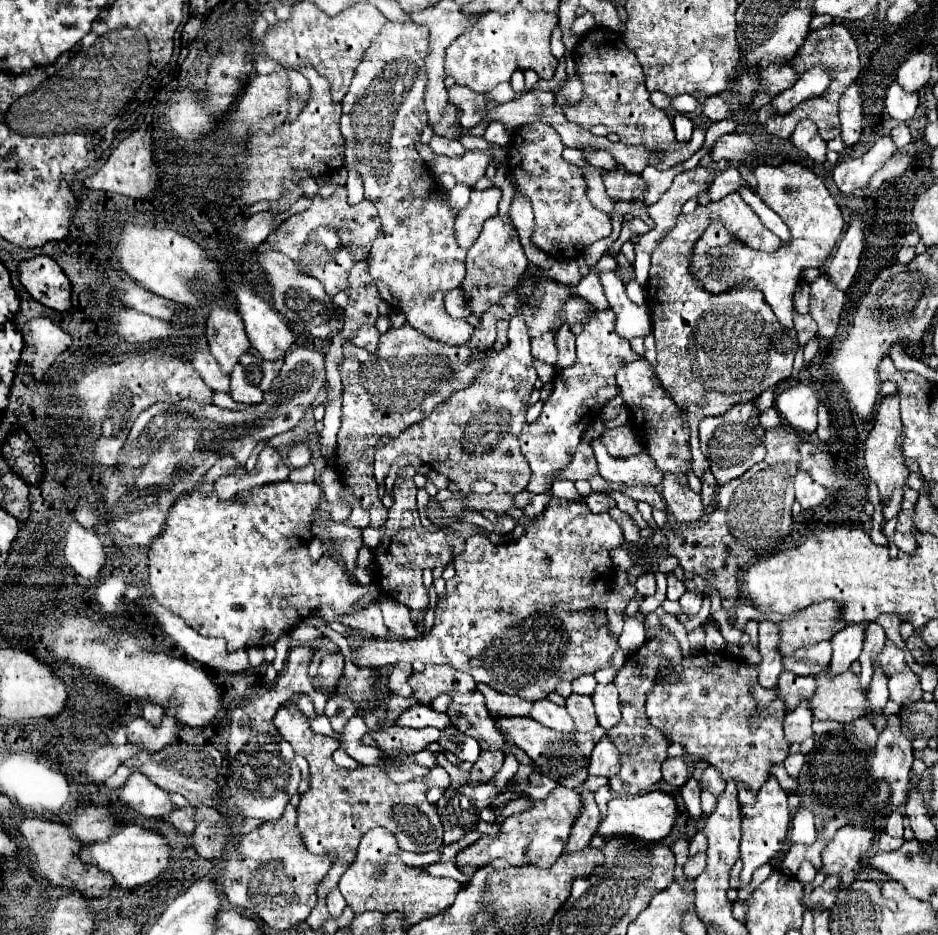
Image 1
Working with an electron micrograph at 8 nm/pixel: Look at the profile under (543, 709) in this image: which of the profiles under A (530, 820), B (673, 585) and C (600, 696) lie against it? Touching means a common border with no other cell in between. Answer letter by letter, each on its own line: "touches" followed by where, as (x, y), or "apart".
A: apart
B: apart
C: apart

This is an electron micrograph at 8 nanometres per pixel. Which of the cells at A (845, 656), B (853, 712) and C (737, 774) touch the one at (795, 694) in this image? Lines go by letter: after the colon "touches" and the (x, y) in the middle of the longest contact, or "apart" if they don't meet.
A: apart
B: touches (815, 683)
C: touches (783, 705)

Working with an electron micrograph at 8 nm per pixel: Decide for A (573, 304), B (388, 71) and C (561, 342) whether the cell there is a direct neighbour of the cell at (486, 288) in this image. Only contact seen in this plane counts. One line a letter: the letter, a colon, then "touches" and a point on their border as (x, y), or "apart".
A: apart
B: touches (465, 268)
C: apart

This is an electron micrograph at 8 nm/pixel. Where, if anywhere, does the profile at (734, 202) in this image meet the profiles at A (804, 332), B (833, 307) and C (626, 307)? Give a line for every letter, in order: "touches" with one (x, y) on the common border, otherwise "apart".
A: touches (796, 337)
B: apart
C: touches (651, 317)

